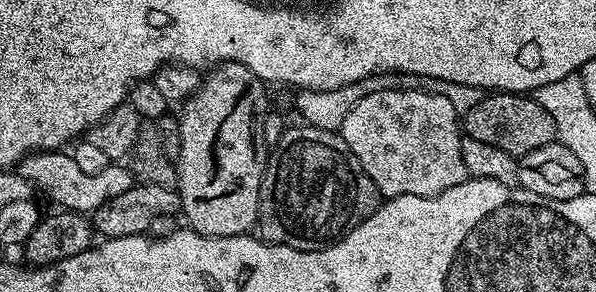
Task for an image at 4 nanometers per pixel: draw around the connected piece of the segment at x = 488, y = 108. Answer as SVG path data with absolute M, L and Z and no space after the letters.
M501 92L491 93L484 96L480 101L465 111L464 114L464 134L472 140L481 140L483 144L492 144L492 148L500 148L500 152L508 152L513 158L520 159L528 152L536 152L536 148L544 148L550 142L557 139L556 124L544 108L533 98L524 94L504 94Z

